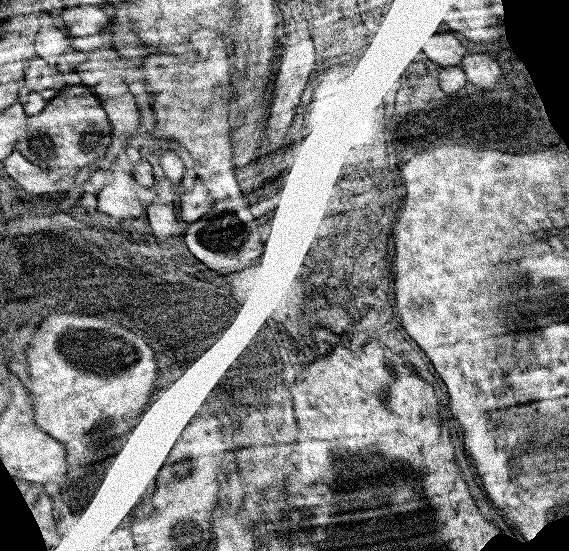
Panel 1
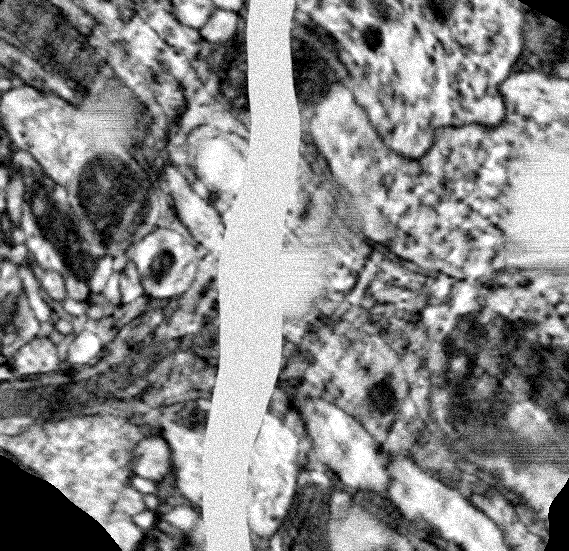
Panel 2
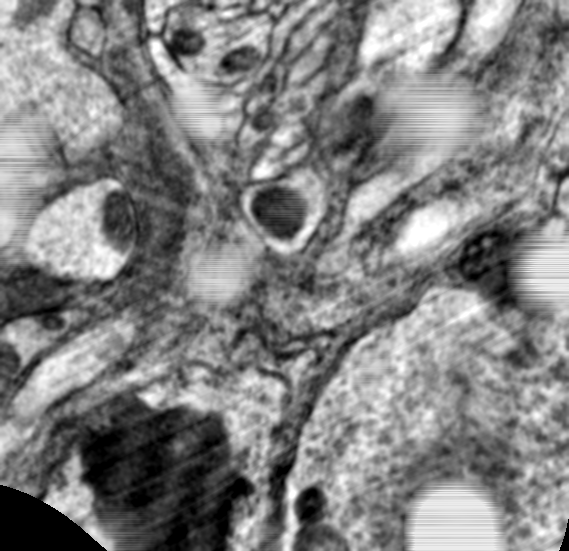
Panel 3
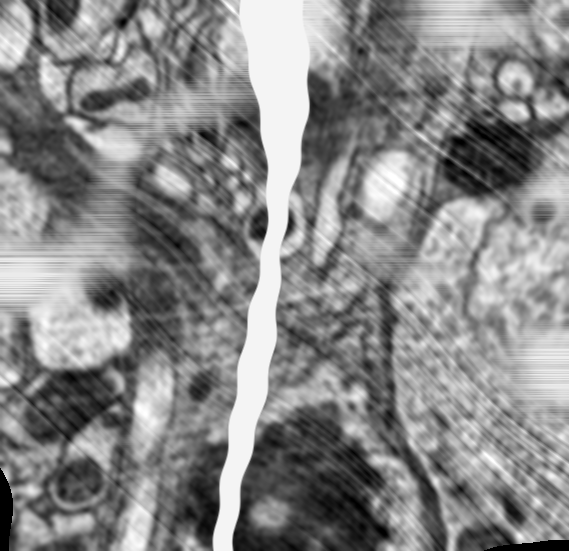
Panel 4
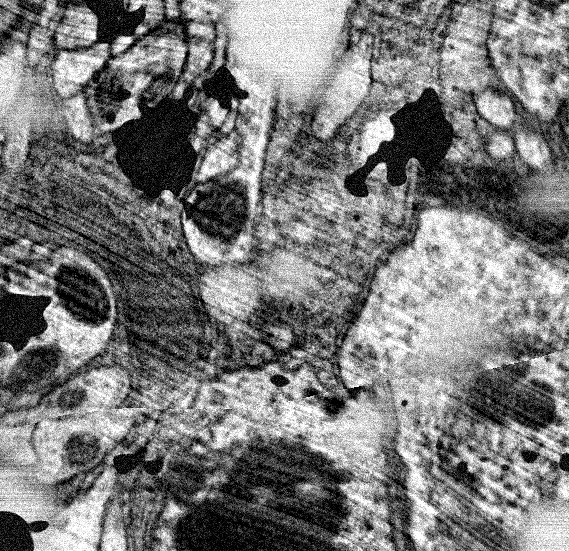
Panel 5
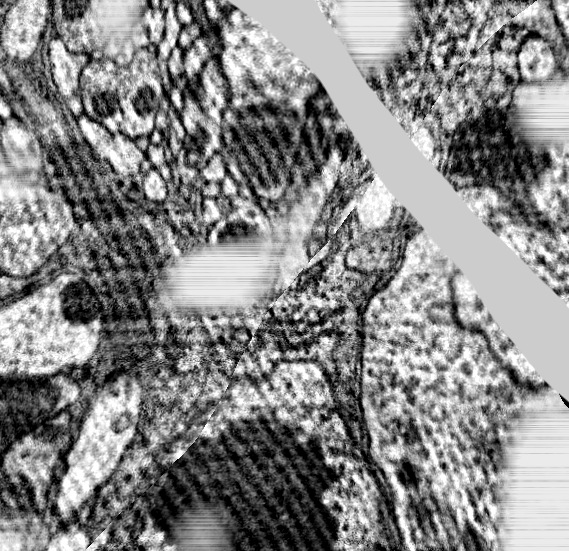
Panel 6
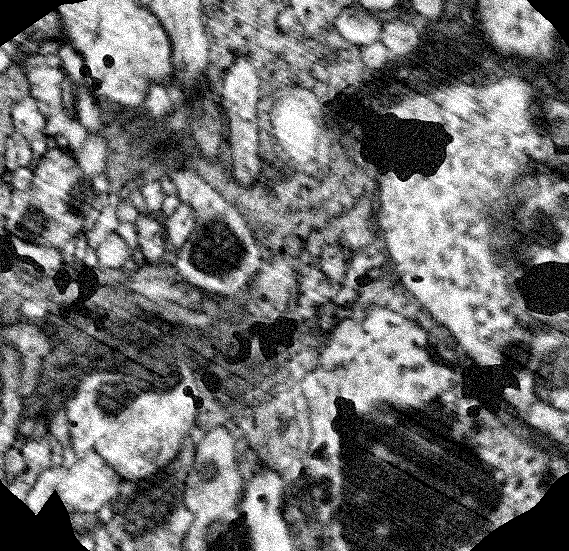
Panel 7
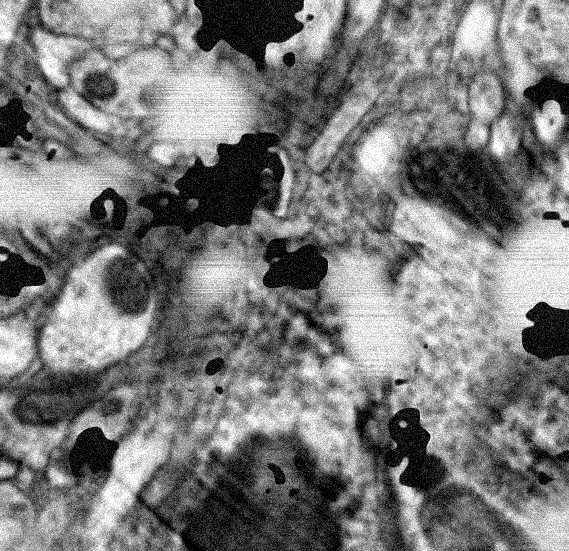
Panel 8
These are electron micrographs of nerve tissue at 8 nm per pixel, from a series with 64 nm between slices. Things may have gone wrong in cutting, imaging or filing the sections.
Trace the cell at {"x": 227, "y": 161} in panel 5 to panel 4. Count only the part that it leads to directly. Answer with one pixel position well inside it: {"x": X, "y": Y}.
{"x": 241, "y": 202}

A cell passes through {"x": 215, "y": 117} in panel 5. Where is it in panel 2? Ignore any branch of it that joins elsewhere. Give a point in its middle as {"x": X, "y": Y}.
{"x": 98, "y": 279}

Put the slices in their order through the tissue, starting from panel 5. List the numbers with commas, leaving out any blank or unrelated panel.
5, 1, 7, 8, 3, 6, 4, 2

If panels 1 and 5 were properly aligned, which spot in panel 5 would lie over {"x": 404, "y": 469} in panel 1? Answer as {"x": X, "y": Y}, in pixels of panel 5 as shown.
{"x": 323, "y": 465}

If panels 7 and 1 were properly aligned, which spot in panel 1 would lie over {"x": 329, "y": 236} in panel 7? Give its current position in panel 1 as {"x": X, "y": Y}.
{"x": 336, "y": 268}

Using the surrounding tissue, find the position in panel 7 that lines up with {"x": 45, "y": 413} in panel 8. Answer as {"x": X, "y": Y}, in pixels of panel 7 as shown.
{"x": 156, "y": 514}

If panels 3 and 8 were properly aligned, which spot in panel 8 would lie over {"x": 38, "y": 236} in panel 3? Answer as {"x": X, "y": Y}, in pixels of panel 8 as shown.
{"x": 54, "y": 341}

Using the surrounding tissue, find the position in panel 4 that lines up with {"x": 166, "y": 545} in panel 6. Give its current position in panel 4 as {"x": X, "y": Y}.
{"x": 195, "y": 548}

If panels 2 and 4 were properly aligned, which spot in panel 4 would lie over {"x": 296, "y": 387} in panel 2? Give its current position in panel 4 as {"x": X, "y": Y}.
{"x": 166, "y": 318}

